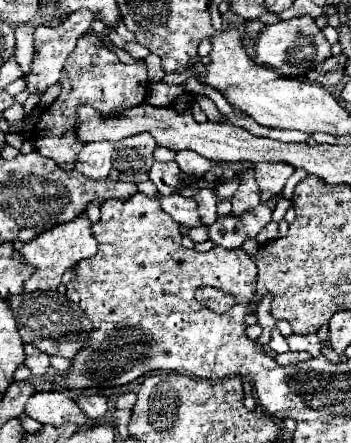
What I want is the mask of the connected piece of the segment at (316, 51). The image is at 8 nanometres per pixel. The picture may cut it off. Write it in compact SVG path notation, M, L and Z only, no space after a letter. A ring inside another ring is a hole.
M298 16L290 20L280 20L276 24L266 24L254 42L252 60L278 70L278 74L282 76L306 78L312 68L316 68L330 56L330 44L324 38L322 30L316 26L316 22L310 16Z

